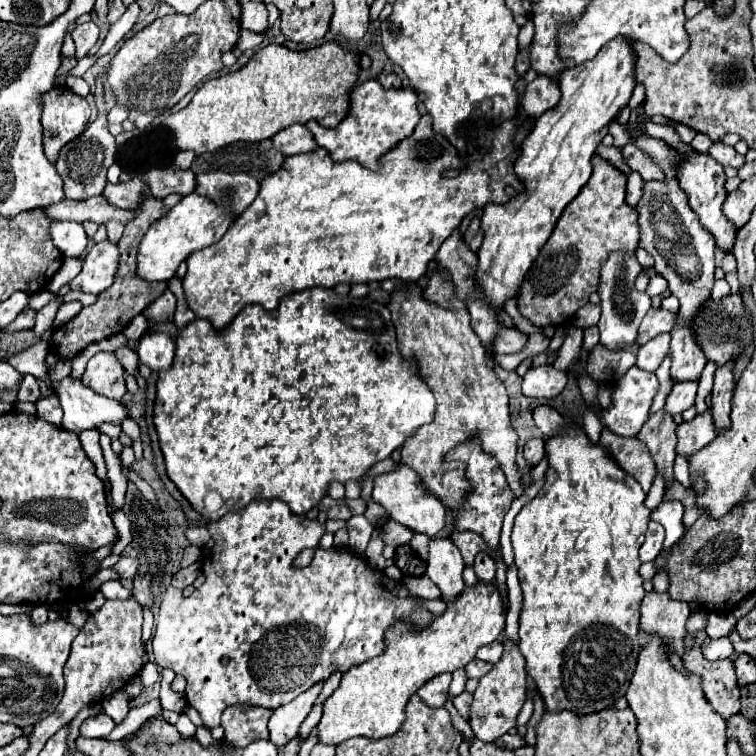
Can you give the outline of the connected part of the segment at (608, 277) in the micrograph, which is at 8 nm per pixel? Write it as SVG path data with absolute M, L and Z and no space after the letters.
M610 255L608 263L604 265L604 271L600 273L602 281L600 281L598 293L602 299L600 301L602 315L598 321L598 329L600 329L600 343L610 351L630 349L638 343L638 327L650 309L650 297L646 293L638 293L634 289L634 281L640 271L642 271L642 267L636 261L636 257Z

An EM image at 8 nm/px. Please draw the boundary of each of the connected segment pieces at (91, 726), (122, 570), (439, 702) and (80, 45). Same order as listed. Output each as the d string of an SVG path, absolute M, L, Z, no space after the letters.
M100 713L92 719L86 719L80 725L80 735L84 737L106 737L110 735L110 731L116 727L116 721L112 717L108 717L106 713Z
M122 557L114 567L112 567L120 577L126 577L126 579L132 579L136 575L136 569L138 569L138 563L136 559L130 559L130 557Z
M442 673L442 675L436 675L434 679L430 679L428 683L424 683L416 695L426 703L426 705L432 705L432 707L442 707L446 697L448 697L448 685L452 681L452 675L450 673Z
M88 21L84 25L78 25L72 31L72 39L76 43L76 59L82 59L88 55L88 51L92 49L92 45L98 41L98 25L94 21Z

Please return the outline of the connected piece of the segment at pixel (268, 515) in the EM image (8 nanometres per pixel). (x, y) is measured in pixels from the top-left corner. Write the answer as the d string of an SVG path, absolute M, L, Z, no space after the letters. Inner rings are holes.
M256 501L250 503L244 511L236 511L236 513L228 513L218 521L212 521L208 525L210 531L210 541L202 547L202 573L206 577L206 581L190 595L190 597L182 597L182 591L176 587L168 587L166 595L162 599L160 605L160 613L158 613L158 623L156 623L156 631L152 637L152 651L154 651L154 659L160 667L168 667L174 673L186 677L186 699L188 703L200 713L204 727L212 729L220 725L220 715L228 705L236 705L236 703L248 703L252 701L252 705L260 705L266 709L278 709L284 703L290 703L292 699L296 699L296 695L308 691L308 687L312 687L312 683L324 681L330 677L332 671L342 669L348 671L348 667L364 663L366 659L372 659L376 655L380 655L384 651L384 629L398 617L398 619L408 619L420 627L426 627L432 619L432 613L424 607L418 607L414 601L414 595L410 595L406 591L406 587L400 581L392 581L384 575L384 571L374 569L370 563L366 563L362 559L362 555L356 555L354 551L348 549L322 549L320 547L320 539L324 535L324 525L320 525L318 521L310 521L304 515L296 515L290 511L290 507L286 503L276 501ZM304 549L314 549L314 559L308 567L294 567L294 559L298 557L300 551Z

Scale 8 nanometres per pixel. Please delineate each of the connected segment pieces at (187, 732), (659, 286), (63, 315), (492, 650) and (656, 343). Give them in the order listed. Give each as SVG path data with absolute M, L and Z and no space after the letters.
M182 713L178 723L176 723L176 729L182 733L182 737L194 737L194 731L196 731L196 725Z
M654 275L654 277L650 277L650 283L648 283L646 293L650 297L656 297L656 295L662 295L666 289L668 289L668 281L662 275Z
M73 301L68 303L62 303L56 313L53 327L60 327L67 323L72 317L74 317L81 309L83 305L79 301Z
M496 641L492 645L482 647L476 657L482 659L482 661L488 661L488 663L498 663L500 657L502 657L502 653L504 653L504 643L502 641Z
M660 333L658 337L650 339L648 343L644 343L638 349L636 365L640 369L646 369L646 371L656 371L658 365L664 361L668 347L670 347L670 335L668 333Z

